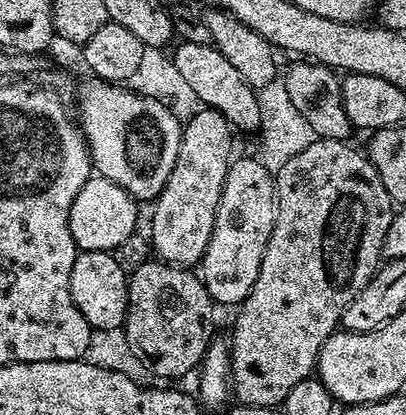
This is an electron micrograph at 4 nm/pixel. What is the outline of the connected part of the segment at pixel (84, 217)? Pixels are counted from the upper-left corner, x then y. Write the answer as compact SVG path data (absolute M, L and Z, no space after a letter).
M95 173L81 185L81 191L73 197L73 203L69 209L69 233L73 237L76 248L79 251L110 251L114 252L127 237L137 231L135 222L139 219L139 211L136 200L130 193L121 189L113 181L109 181L104 175Z

